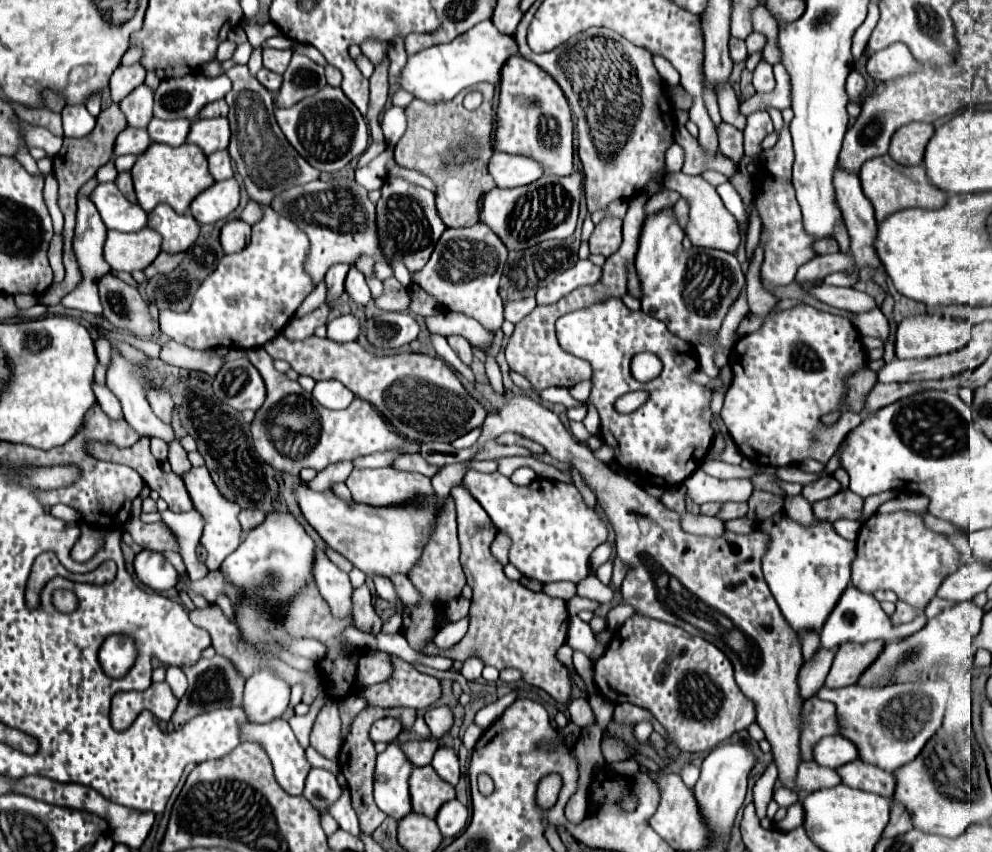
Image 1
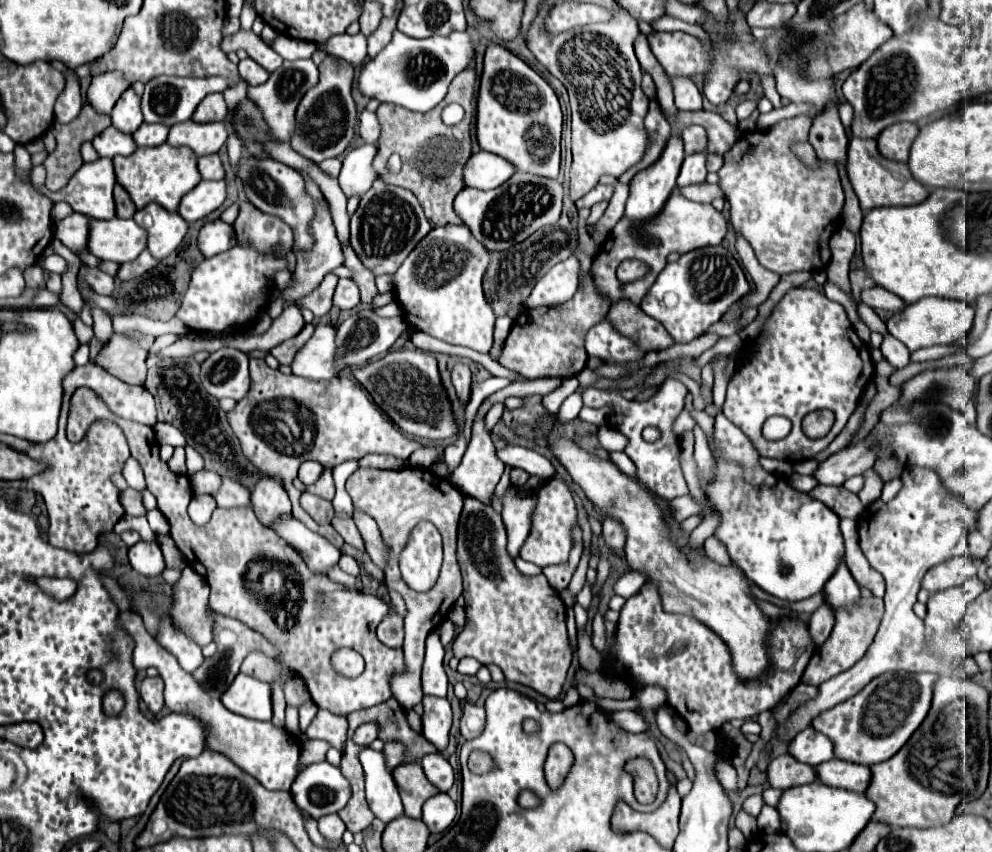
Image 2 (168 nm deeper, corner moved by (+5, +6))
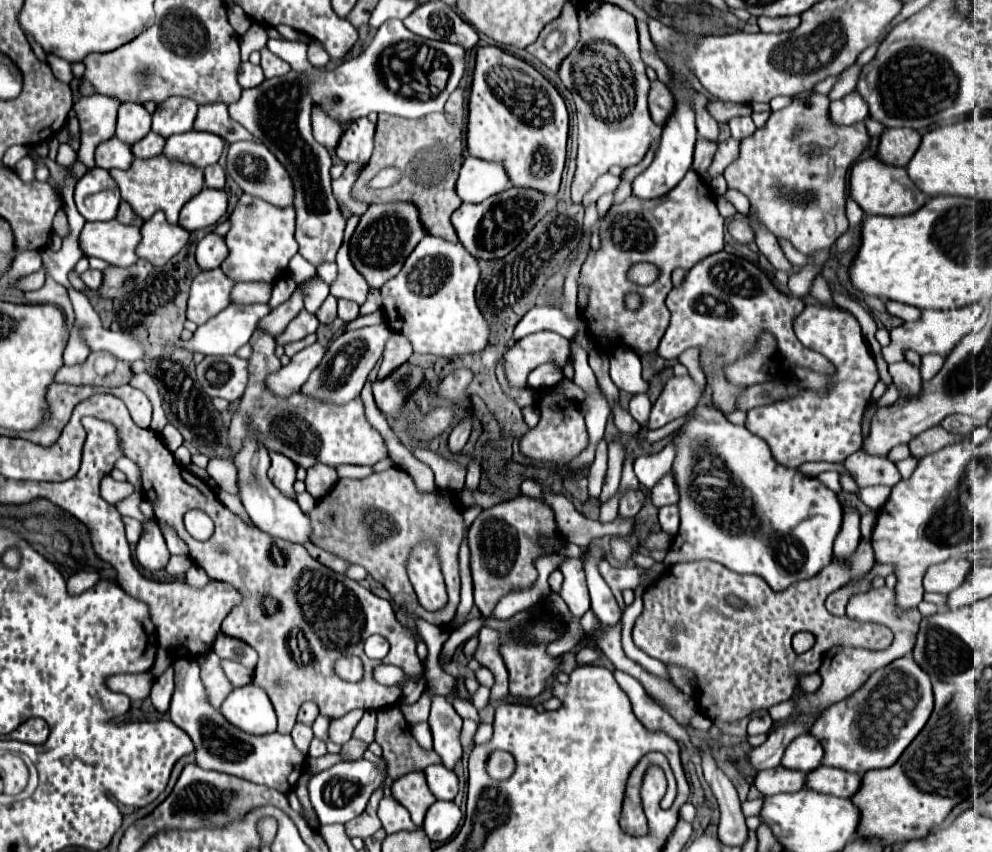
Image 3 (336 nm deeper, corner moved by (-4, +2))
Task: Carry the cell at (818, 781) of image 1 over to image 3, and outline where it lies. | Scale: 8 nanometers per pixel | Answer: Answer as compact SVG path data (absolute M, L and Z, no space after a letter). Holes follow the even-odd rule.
M783 765L767 771L759 771L759 775L755 777L755 787L765 797L777 795L777 793L795 793L805 789L805 785L807 785L807 773L787 769Z

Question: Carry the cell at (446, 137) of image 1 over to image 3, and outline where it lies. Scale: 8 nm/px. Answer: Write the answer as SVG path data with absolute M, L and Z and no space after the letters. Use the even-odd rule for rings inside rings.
M457 87L443 113L431 113L419 119L405 119L381 113L377 121L377 133L375 133L375 151L369 159L367 167L363 169L361 177L357 179L357 185L353 187L353 193L357 197L365 199L367 203L373 201L413 201L421 213L421 223L425 225L427 233L435 237L445 237L447 241L457 241L457 231L451 225L451 213L461 205L461 199L455 191L457 175L461 171L463 159L465 159L465 143L463 143L463 131L467 125L467 89ZM447 113L453 113L457 119L455 123L447 121ZM395 165L403 171L403 179L387 189L371 189L369 179L373 179L383 167Z

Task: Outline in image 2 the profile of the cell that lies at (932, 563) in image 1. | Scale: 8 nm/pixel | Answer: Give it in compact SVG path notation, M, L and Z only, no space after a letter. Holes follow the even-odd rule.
M912 465L912 469L902 471L902 489L892 501L884 503L876 499L864 509L864 513L858 519L860 547L870 567L874 567L886 579L886 607L880 629L862 661L858 661L852 669L818 685L816 701L810 701L808 705L804 705L804 709L796 709L788 725L776 725L778 741L792 741L800 731L804 731L812 723L814 717L856 695L868 681L872 681L876 675L884 671L902 669L912 673L944 673L944 663L940 663L932 653L928 653L924 639L924 621L916 617L912 607L920 591L920 581L932 565L938 565L954 555L968 553L968 535L976 529L976 517L976 509L968 509L964 501L960 501L960 497L952 497L952 493L944 489L944 483L940 481L938 473L932 473L932 469L916 465Z

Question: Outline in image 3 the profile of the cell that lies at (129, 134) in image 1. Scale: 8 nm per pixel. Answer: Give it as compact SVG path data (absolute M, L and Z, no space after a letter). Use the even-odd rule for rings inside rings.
M111 137L109 141L101 143L95 151L95 163L101 169L129 169L133 163L133 151L127 143L123 143L117 137Z

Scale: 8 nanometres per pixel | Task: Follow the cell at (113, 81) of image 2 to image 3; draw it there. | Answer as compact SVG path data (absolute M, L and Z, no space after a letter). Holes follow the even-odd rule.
M101 93L83 97L73 105L79 125L81 125L81 147L77 155L89 169L95 167L97 145L115 135L115 121L117 121L119 105L121 101L117 97L109 97Z

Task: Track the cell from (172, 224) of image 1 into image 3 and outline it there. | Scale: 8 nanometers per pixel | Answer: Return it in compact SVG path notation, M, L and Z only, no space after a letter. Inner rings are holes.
M157 211L151 219L143 223L141 235L143 239L137 247L137 255L157 267L165 265L189 241L189 231L181 225L171 225L161 211Z

